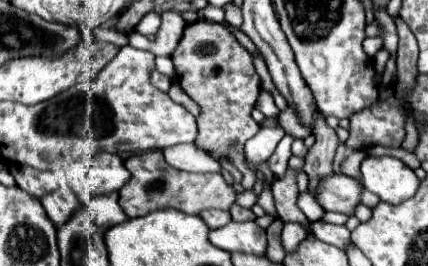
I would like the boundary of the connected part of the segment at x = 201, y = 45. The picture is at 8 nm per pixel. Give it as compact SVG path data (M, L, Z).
M196 21L186 25L184 35L172 53L172 63L180 87L202 107L196 145L214 159L228 157L242 171L244 189L252 189L256 171L250 171L244 165L244 143L260 131L260 125L250 117L260 93L260 77L252 65L252 55L222 25Z

